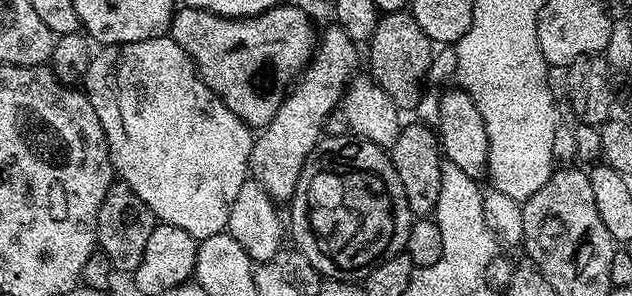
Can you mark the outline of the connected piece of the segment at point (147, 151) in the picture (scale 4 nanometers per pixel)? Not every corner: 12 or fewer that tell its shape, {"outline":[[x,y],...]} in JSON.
{"outline":[[94,101],[114,174],[162,224],[226,230],[256,134]]}

